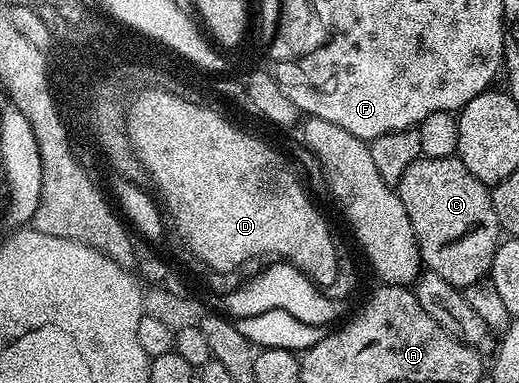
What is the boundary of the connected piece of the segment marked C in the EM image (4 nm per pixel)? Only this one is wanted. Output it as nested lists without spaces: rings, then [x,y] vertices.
[[[456,156],[447,158],[427,158],[411,162],[403,173],[403,178],[395,186],[397,197],[407,210],[407,218],[411,218],[411,226],[415,230],[417,245],[421,251],[422,265],[428,271],[447,278],[451,286],[466,290],[473,284],[484,281],[489,275],[489,267],[503,233],[499,226],[499,218],[495,218],[495,206],[490,189]]]

